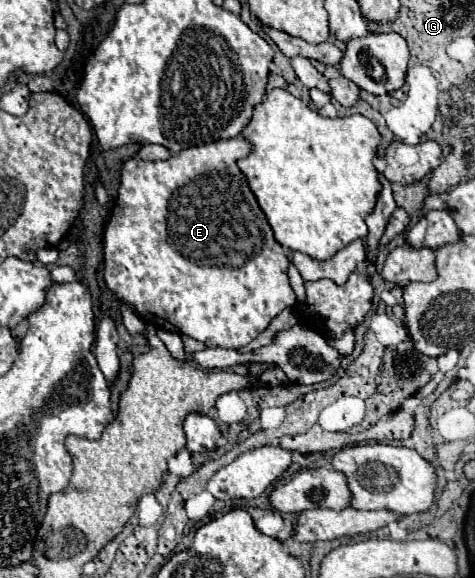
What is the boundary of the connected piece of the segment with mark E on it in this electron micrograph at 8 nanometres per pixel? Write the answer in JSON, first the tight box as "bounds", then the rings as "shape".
{"bounds":[104,136,296,348],"shape":[[[238,136],[238,138],[230,138],[230,140],[218,140],[212,144],[204,144],[204,146],[186,148],[180,154],[176,154],[168,160],[162,160],[162,162],[144,162],[138,156],[124,162],[118,200],[110,212],[110,220],[104,230],[104,264],[106,264],[104,278],[106,278],[106,286],[116,294],[116,298],[126,302],[128,306],[132,306],[146,324],[150,324],[158,330],[170,330],[170,332],[178,332],[182,336],[190,336],[194,340],[204,342],[208,348],[244,348],[260,332],[264,332],[270,326],[274,316],[278,316],[284,308],[288,308],[296,302],[294,290],[286,276],[290,260],[288,260],[284,248],[274,240],[272,228],[270,228],[264,212],[260,210],[254,194],[250,192],[244,174],[236,166],[236,162],[240,158],[248,156],[250,150],[252,150],[252,146],[242,136]]]}

